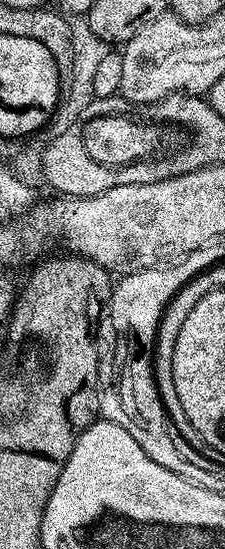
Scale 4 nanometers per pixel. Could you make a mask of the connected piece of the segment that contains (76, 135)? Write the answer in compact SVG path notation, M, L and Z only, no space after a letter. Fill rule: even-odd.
M77 128L60 131L48 145L44 145L42 151L46 185L69 198L93 197L115 186L149 185L163 181L169 175L163 158L150 158L123 166L101 166L94 155L92 141Z

